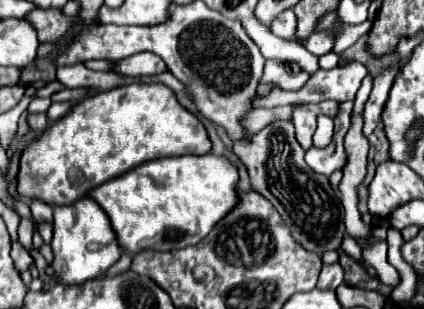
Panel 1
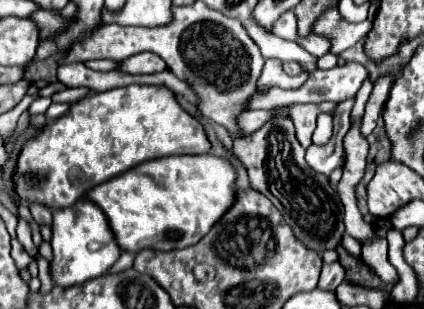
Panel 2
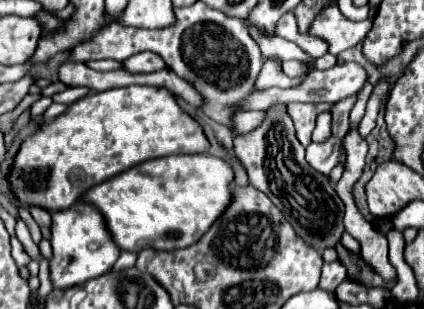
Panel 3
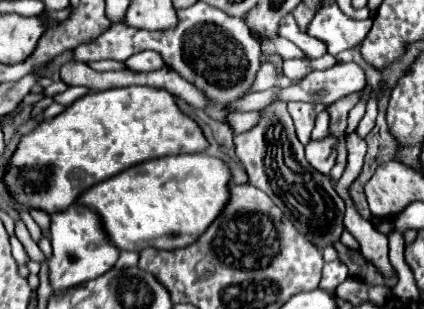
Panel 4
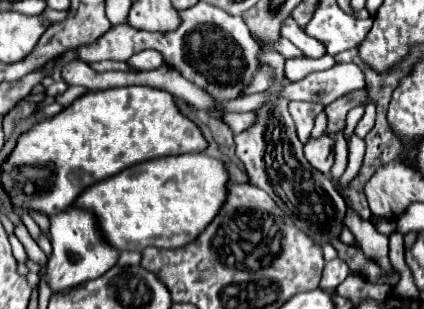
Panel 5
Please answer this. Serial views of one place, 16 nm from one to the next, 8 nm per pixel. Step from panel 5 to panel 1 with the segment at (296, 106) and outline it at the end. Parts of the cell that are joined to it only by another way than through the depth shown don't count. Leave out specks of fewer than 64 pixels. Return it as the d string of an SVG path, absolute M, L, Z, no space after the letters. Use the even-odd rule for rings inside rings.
M300 104L292 110L292 122L296 126L296 138L302 148L312 146L312 134L316 130L316 116L320 114L320 106L316 104Z

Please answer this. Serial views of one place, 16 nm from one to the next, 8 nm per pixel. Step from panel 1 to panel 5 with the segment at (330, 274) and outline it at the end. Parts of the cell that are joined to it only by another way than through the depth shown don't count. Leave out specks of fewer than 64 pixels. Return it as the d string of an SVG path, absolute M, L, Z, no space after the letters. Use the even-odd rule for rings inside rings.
M336 258L336 260L332 260L332 262L326 262L320 288L326 290L326 292L330 292L330 290L334 290L338 284L342 284L342 280L344 280L348 274L350 274L350 268L348 268L348 264L344 264L344 260Z

